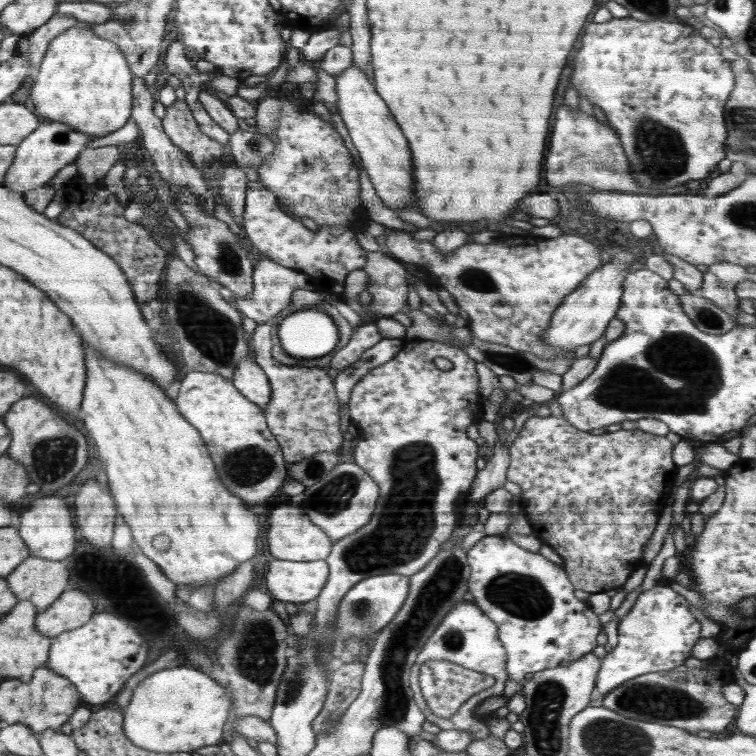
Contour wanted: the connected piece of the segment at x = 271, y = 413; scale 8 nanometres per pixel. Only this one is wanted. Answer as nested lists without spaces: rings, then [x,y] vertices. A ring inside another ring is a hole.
[[[270,323],[258,324],[254,333],[249,335],[251,359],[266,373],[270,386],[270,401],[263,410],[264,418],[270,432],[280,445],[283,459],[288,464],[300,462],[304,458],[312,458],[318,454],[337,454],[341,450],[344,439],[340,431],[340,413],[338,397],[336,397],[334,379],[328,375],[327,368],[304,368],[304,366],[288,367],[272,357],[272,339]]]

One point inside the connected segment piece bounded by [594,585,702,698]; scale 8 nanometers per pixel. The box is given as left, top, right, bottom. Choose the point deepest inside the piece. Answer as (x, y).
(658, 634)

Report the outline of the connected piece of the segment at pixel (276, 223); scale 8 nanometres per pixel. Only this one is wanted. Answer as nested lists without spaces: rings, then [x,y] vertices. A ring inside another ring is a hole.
[[[248,182],[242,221],[248,240],[266,256],[289,269],[306,273],[318,284],[328,286],[328,292],[341,297],[347,274],[366,265],[364,250],[357,242],[355,232],[348,226],[318,226],[314,232],[300,219],[292,218],[278,206],[275,194],[263,188],[260,182]]]

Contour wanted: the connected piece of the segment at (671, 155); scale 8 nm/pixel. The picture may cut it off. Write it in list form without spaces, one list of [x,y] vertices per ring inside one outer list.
[[[628,17],[612,18],[602,24],[592,22],[576,54],[572,84],[586,100],[604,110],[630,159],[634,179],[650,195],[664,195],[667,188],[705,179],[724,158],[728,132],[724,126],[724,106],[735,86],[735,76],[730,61],[708,39],[702,38],[699,30],[684,22],[639,21]]]

